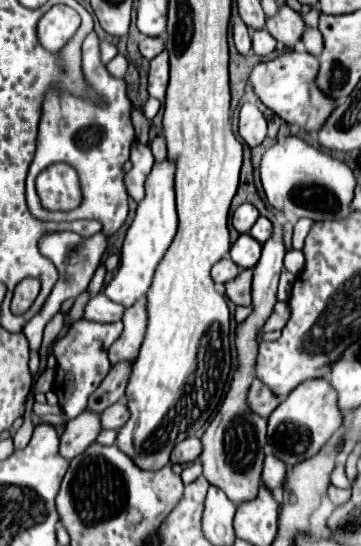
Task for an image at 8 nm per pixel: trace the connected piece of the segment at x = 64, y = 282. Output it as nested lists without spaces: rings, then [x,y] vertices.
[[[70,231],[52,233],[52,235],[44,235],[44,237],[42,237],[42,241],[40,241],[40,251],[56,265],[56,269],[58,269],[58,273],[60,273],[60,279],[58,279],[58,283],[54,285],[50,297],[46,299],[42,311],[40,311],[38,315],[34,315],[34,317],[24,325],[24,329],[22,329],[22,333],[26,335],[26,339],[28,339],[28,343],[30,343],[32,349],[40,349],[42,331],[44,331],[46,323],[60,311],[62,301],[66,301],[66,299],[70,299],[70,297],[76,299],[80,293],[86,291],[86,287],[88,287],[88,283],[90,283],[90,279],[92,279],[96,267],[98,267],[100,261],[102,261],[102,255],[104,255],[106,247],[108,247],[108,237],[106,237],[102,231],[96,233],[96,235],[92,235],[92,237],[80,237],[80,235],[70,233]]]

